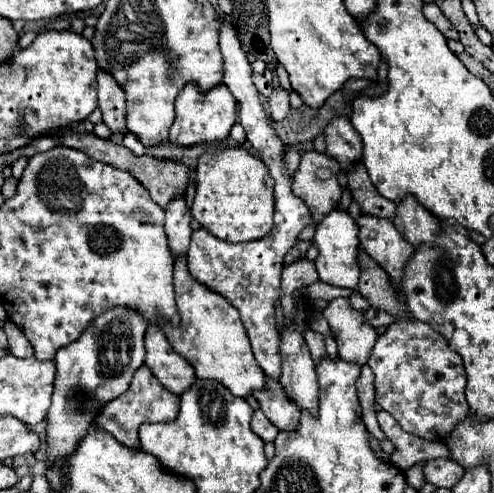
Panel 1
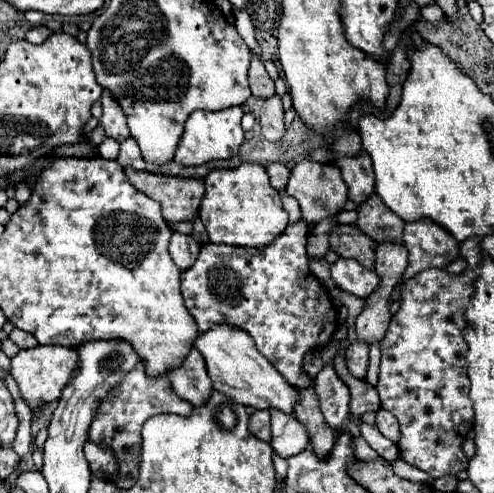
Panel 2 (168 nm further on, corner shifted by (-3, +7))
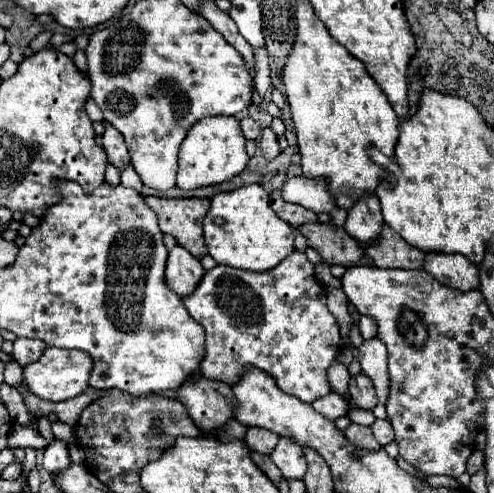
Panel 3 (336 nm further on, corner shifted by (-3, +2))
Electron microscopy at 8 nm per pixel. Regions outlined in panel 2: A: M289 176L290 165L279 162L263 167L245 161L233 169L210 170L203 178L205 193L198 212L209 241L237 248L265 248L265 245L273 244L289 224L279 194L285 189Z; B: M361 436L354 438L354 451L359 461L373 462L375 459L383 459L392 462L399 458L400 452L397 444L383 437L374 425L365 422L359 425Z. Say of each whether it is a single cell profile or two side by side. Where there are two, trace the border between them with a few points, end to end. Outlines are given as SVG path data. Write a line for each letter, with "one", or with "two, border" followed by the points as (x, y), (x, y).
A: two, border (266, 167), (265, 171), (269, 177), (269, 182), (279, 190)
B: two, border (360, 436), (371, 447), (380, 458)

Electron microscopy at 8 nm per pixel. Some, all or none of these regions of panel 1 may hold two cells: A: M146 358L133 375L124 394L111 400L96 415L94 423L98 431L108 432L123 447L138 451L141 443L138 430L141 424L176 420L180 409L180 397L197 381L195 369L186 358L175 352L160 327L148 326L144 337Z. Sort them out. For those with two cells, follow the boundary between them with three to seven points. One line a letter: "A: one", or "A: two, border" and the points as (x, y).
A: two, border (144, 364), (165, 387), (179, 397)

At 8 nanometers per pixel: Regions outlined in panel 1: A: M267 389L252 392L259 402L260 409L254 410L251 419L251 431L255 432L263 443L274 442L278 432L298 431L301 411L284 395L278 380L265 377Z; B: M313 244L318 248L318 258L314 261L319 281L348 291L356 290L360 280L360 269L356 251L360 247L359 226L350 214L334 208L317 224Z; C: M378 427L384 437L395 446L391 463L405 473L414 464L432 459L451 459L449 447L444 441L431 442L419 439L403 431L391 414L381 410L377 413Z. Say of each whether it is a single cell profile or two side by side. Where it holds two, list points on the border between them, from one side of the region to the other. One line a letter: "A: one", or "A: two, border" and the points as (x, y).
A: two, border (259, 410), (268, 420), (278, 431)
B: one
C: one

